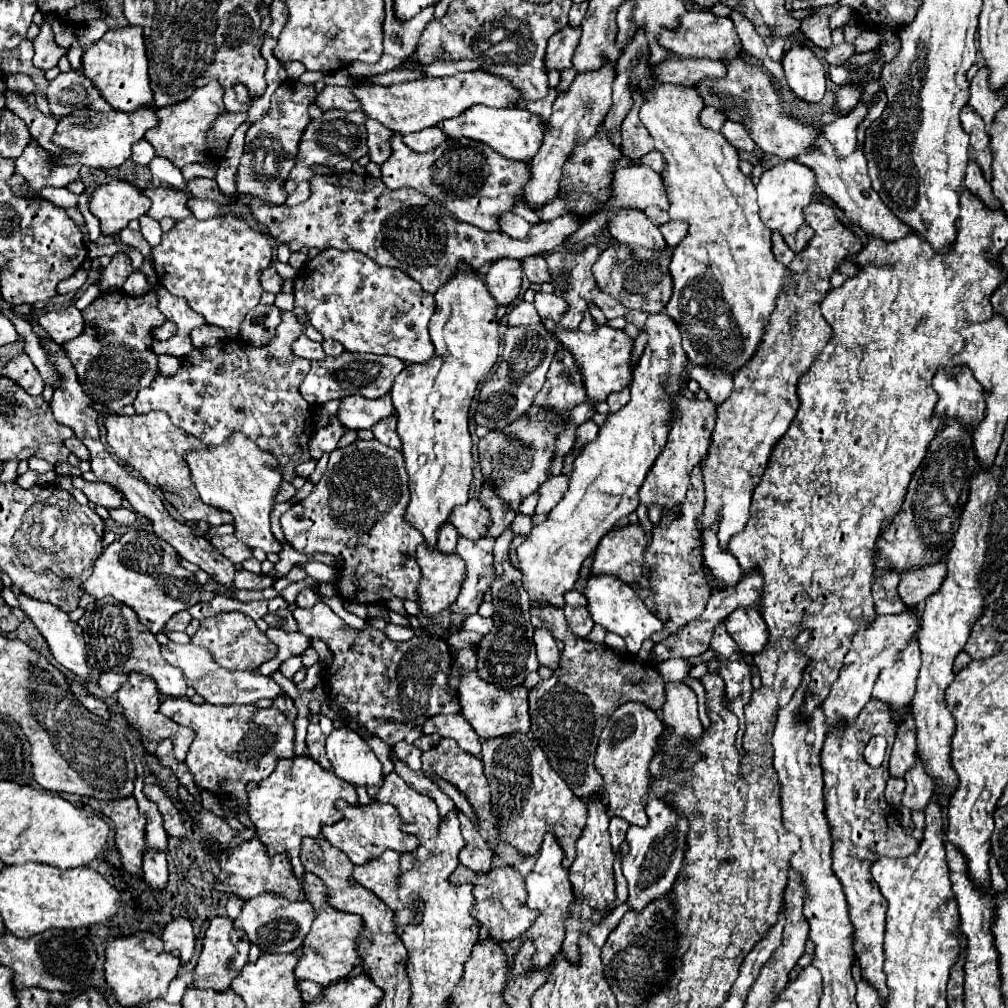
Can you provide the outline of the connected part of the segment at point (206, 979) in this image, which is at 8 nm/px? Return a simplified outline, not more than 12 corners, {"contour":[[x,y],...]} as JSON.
{"contour":[[226,916],[212,918],[192,984],[224,992],[250,944]]}

